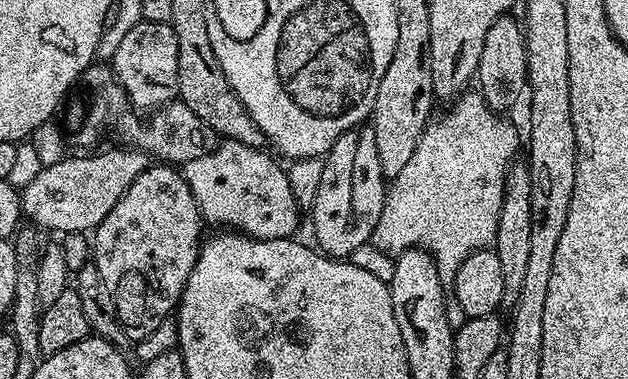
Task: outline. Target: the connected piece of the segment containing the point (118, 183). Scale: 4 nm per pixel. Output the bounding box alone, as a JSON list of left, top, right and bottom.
[21,147,148,233]

